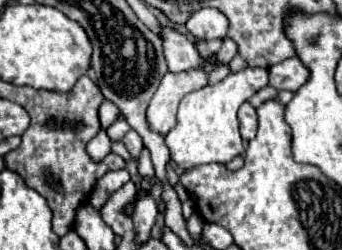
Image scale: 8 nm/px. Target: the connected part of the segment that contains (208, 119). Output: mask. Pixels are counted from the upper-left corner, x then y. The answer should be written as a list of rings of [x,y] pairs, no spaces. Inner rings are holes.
[[[245,67],[237,73],[227,75],[223,81],[215,85],[201,87],[189,95],[183,97],[179,103],[177,113],[177,125],[165,135],[165,143],[171,151],[171,159],[181,167],[183,171],[189,171],[197,165],[205,163],[227,163],[233,157],[241,155],[243,139],[239,135],[239,121],[237,121],[237,109],[241,103],[251,99],[259,89],[267,85],[267,69],[263,67]]]

